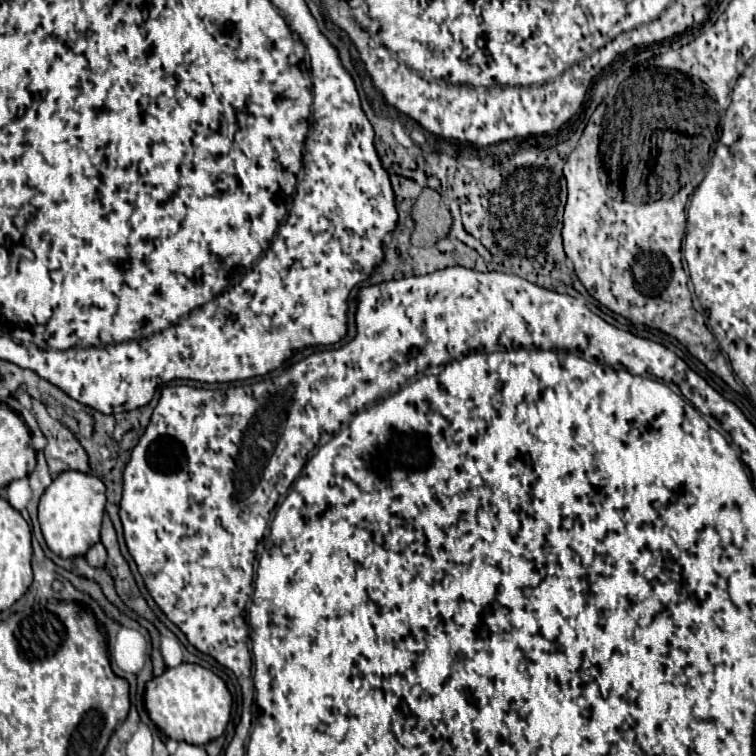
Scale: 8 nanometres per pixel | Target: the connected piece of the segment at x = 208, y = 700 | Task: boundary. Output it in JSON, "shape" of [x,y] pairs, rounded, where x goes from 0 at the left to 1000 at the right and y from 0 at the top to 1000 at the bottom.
{"shape":[[[238,877],[235,882],[220,885],[212,896],[193,903],[193,938],[198,951],[230,980],[246,980],[254,985],[272,985],[291,975],[304,954],[307,919],[299,903],[265,880]]]}

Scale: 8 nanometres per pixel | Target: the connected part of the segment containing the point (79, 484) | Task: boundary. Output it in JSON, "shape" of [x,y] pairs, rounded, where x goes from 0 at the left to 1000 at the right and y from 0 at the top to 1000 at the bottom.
{"shape":[[[82,623],[66,644],[61,644],[50,668],[50,689],[66,729],[79,737],[98,737],[111,734],[132,716],[132,694],[140,668],[138,647],[140,644],[130,631],[108,623]]]}

